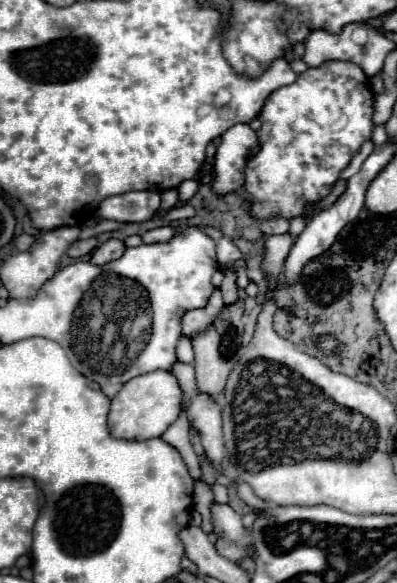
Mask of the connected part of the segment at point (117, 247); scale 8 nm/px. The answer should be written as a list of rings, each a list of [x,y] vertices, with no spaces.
[[[108,239],[106,243],[102,243],[94,253],[92,253],[92,263],[94,265],[106,265],[108,261],[114,261],[116,257],[124,255],[124,241],[120,239]]]

